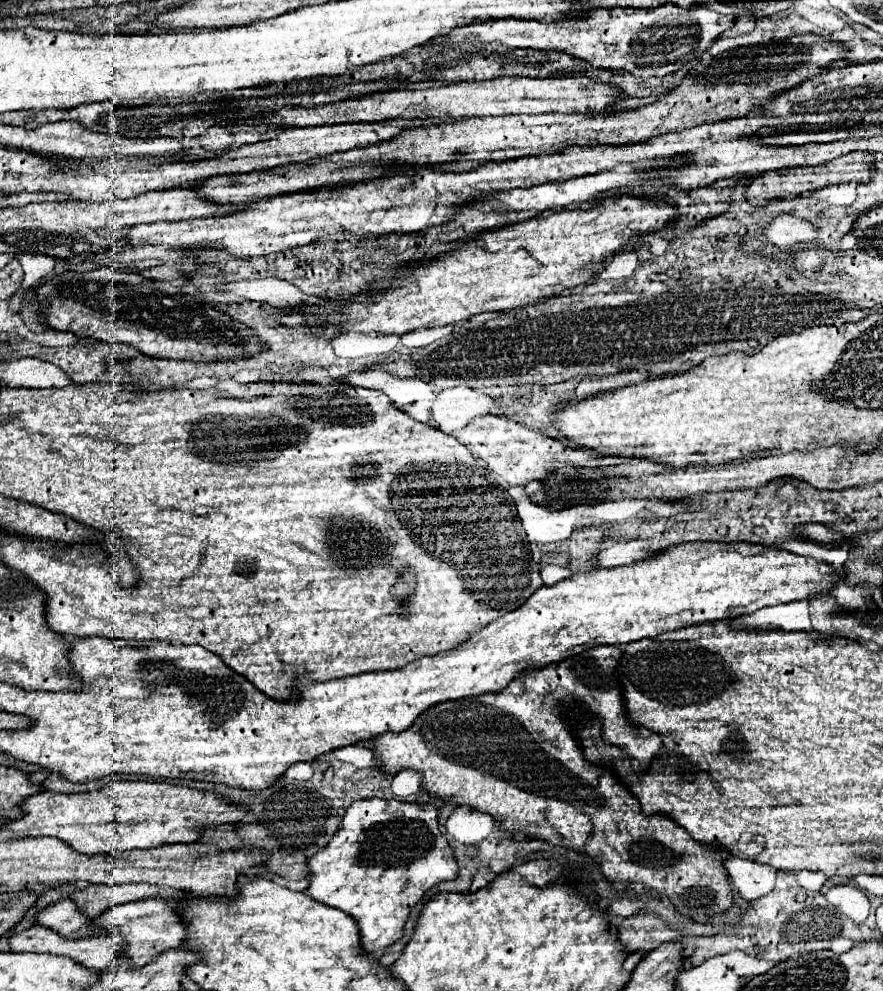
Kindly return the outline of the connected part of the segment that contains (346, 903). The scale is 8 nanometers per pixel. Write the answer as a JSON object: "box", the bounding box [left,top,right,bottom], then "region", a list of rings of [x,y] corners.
{"box":[307,799,459,955],"region":[[[365,799],[351,803],[339,825],[339,831],[325,849],[311,857],[307,869],[311,877],[307,895],[323,905],[333,905],[335,909],[351,915],[359,927],[361,949],[367,955],[375,955],[387,945],[395,943],[403,935],[403,925],[411,907],[419,903],[425,891],[441,881],[455,879],[459,871],[453,859],[453,851],[439,831],[437,809],[433,805],[407,803],[397,799]]]}

